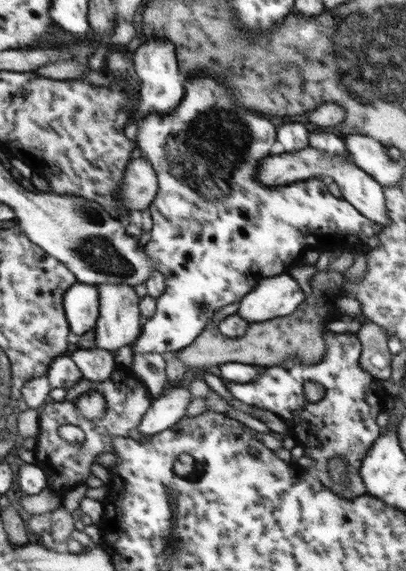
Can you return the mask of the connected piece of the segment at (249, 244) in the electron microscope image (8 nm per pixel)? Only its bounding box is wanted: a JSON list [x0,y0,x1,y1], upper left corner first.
[132,76,382,354]

